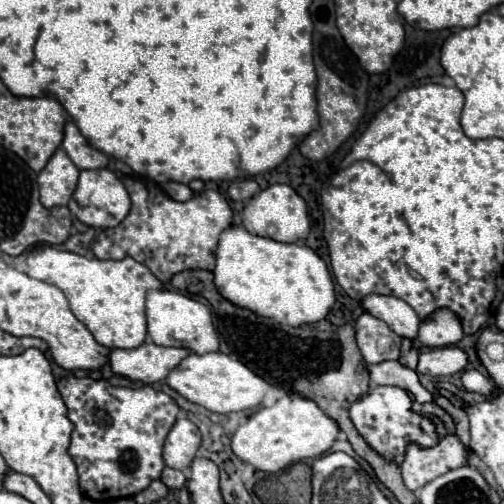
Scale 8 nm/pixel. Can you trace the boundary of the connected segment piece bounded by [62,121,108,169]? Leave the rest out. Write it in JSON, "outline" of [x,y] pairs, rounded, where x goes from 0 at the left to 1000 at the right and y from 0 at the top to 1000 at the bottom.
{"outline":[[[143,240],[131,244],[123,292],[155,335],[202,335],[214,327],[214,312],[202,300],[179,292],[179,284]]]}

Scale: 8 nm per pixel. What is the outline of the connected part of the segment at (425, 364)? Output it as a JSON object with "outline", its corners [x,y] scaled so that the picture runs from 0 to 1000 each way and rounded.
{"outline":[[[873,688],[833,696],[829,740],[841,744],[901,744],[921,736],[929,724],[929,704],[909,688]]]}

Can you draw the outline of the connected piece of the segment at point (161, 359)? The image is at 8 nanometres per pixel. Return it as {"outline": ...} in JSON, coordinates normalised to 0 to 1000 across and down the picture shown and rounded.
{"outline":[[[286,681],[270,692],[218,696],[214,720],[222,740],[302,764],[321,756],[337,740],[337,732],[345,732],[369,704],[373,704],[369,692],[313,688],[306,681]]]}

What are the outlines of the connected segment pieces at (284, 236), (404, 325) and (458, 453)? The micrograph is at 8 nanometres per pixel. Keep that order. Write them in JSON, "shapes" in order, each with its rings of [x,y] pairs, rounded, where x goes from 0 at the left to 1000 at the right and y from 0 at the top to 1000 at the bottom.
{"shapes":[[[[536,367],[512,387],[504,387],[492,407],[484,411],[480,423],[480,446],[488,458],[516,466],[516,470],[536,470],[556,482],[587,482],[595,474],[607,474],[615,462],[615,438],[611,438],[611,419],[603,395],[571,367]]],[[[726,585],[714,593],[714,605],[722,609],[726,621],[742,625],[746,633],[758,633],[782,661],[794,669],[821,673],[833,649],[833,633],[821,621],[806,597],[782,589],[782,585]]],[[[885,863],[861,891],[829,891],[825,883],[813,883],[806,895],[806,915],[794,931],[802,962],[813,974],[829,974],[865,946],[897,931],[909,931],[925,919],[925,891],[913,879],[909,863]]]]}

